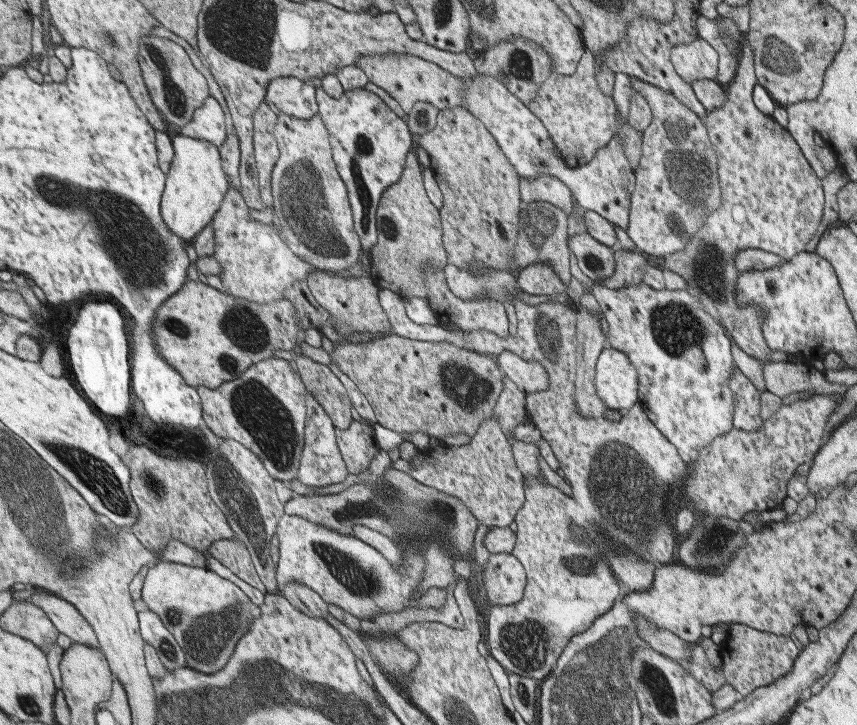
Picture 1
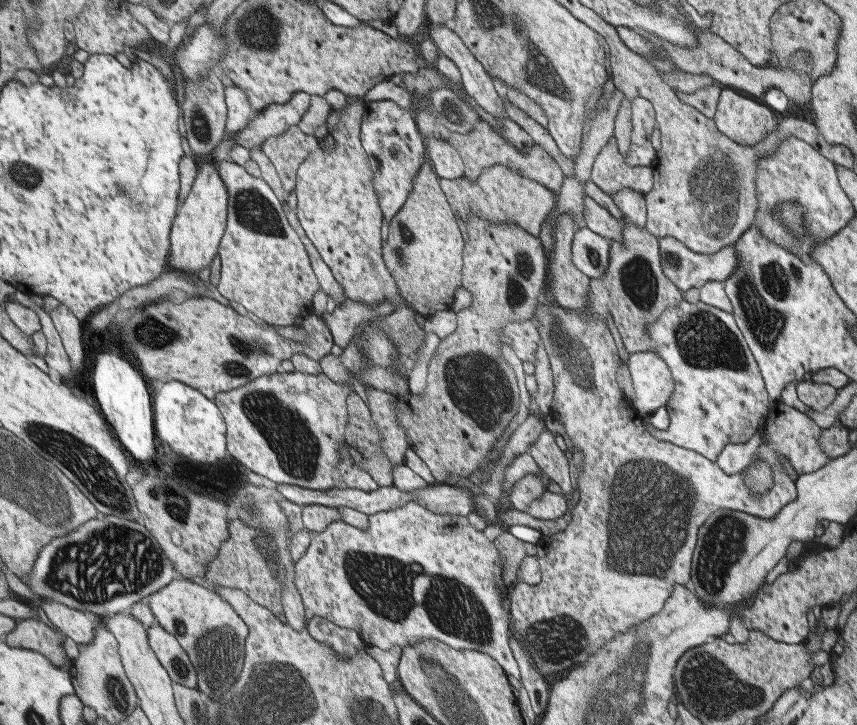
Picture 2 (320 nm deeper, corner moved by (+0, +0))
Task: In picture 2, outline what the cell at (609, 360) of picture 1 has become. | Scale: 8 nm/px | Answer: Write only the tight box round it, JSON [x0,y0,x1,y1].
[626,351,675,416]

